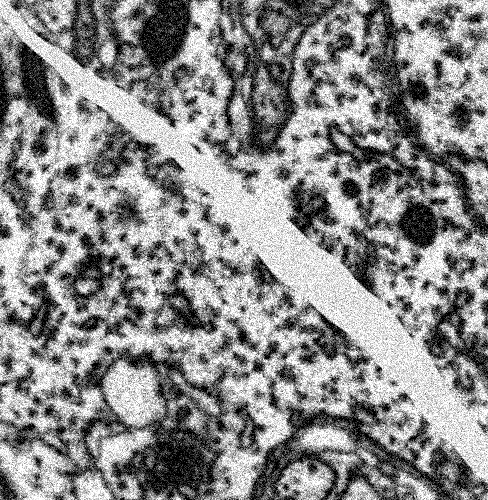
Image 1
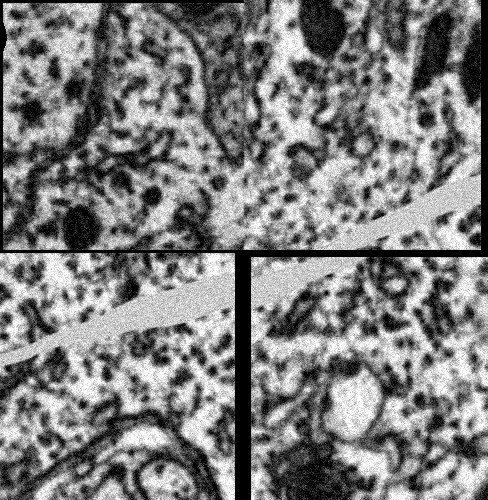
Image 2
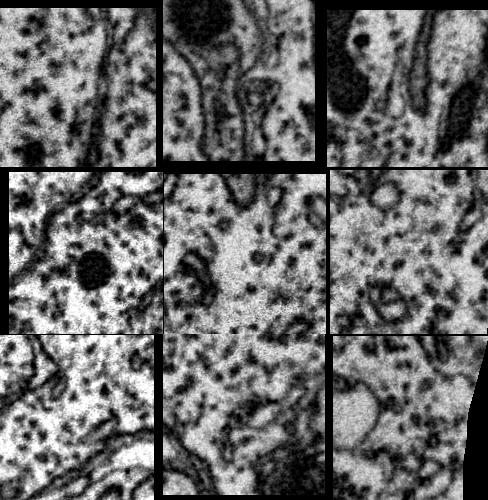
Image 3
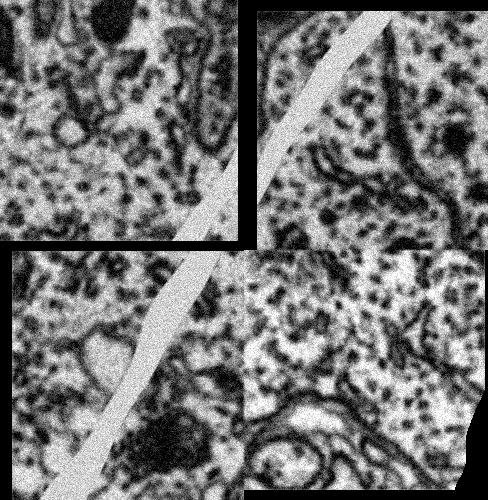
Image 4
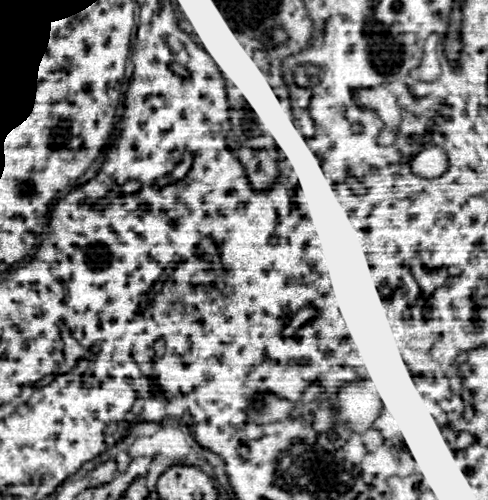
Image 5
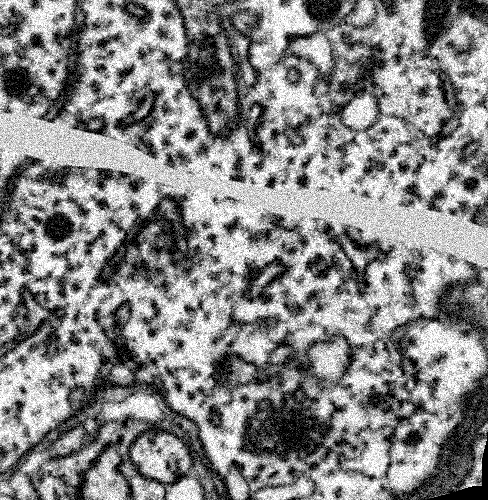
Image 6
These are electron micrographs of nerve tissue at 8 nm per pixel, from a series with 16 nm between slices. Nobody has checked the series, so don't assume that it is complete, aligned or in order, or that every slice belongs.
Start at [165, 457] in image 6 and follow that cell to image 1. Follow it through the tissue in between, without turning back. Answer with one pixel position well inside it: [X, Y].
[306, 482]

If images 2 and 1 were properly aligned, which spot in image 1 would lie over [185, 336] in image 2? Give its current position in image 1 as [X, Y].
[282, 332]

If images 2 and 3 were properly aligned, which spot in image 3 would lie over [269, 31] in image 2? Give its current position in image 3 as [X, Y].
[279, 69]

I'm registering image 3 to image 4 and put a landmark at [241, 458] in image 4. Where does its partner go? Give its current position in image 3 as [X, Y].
[223, 486]

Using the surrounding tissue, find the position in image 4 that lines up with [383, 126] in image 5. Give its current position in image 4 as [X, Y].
[112, 92]

